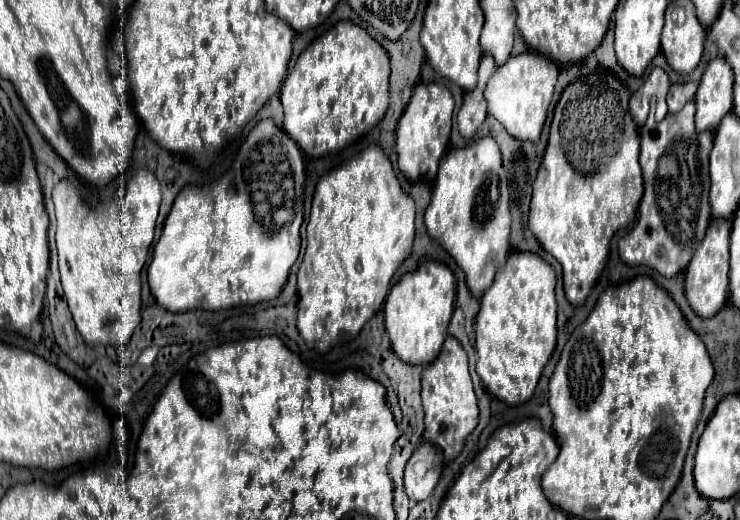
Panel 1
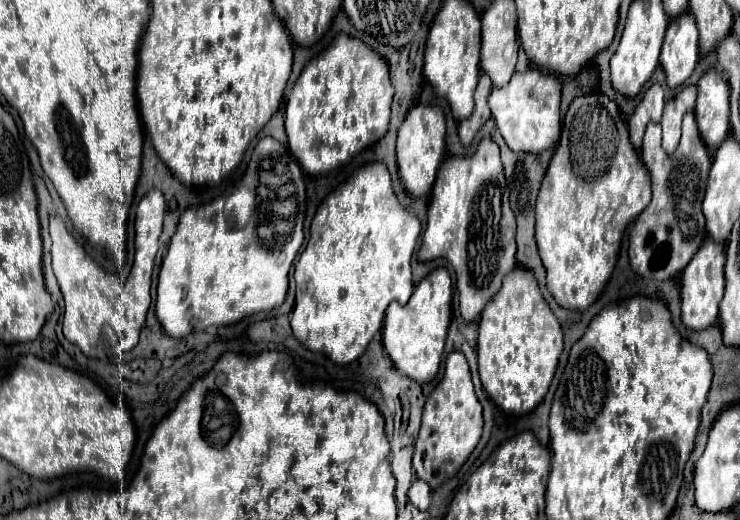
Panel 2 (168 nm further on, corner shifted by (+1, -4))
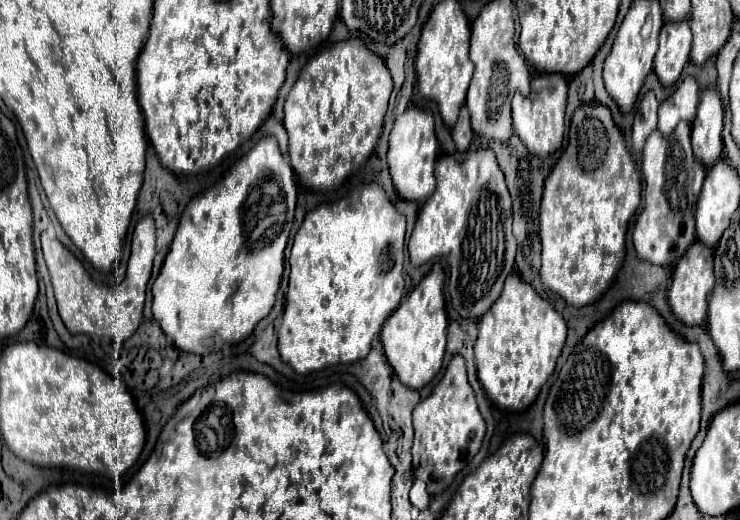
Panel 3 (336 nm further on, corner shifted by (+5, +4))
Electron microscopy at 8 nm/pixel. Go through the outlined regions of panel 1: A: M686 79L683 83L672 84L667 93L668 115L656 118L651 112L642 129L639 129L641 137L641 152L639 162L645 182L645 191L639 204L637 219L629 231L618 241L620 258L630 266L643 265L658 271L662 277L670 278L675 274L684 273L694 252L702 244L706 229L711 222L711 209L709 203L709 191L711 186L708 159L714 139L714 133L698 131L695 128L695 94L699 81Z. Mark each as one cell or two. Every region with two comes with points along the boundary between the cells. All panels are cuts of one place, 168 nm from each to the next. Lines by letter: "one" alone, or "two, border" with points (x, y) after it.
A: two, border (694, 101), (688, 101), (680, 111), (668, 114)

